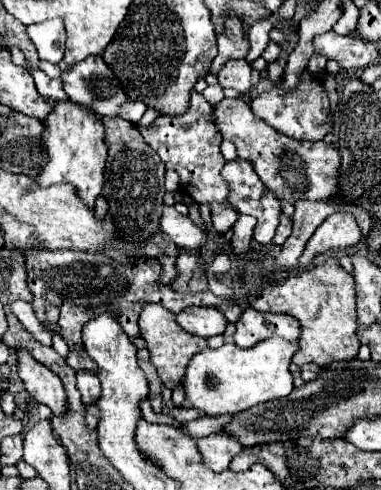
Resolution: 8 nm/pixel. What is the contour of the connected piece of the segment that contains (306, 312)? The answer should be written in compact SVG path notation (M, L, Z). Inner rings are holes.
M328 258L326 264L318 268L308 268L298 274L292 274L286 280L268 284L260 274L260 264L250 262L248 274L244 276L246 288L254 290L250 296L250 306L262 312L290 314L298 318L302 326L302 336L298 340L300 350L294 356L294 364L314 362L322 368L328 368L332 362L352 360L358 356L360 340L356 336L356 294L354 278L334 260Z

